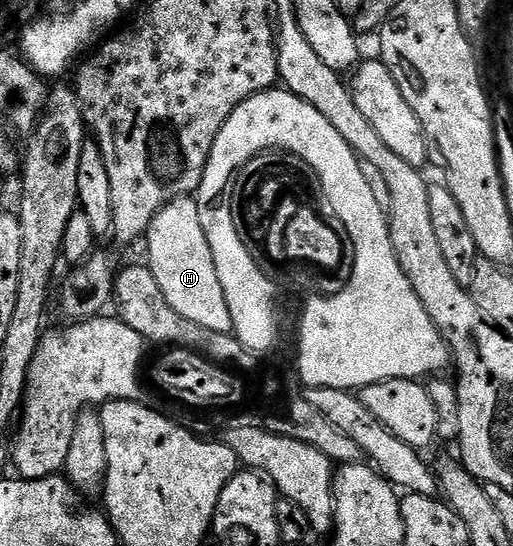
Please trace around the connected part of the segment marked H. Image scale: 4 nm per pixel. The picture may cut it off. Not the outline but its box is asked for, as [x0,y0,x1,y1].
[145,198,233,333]

